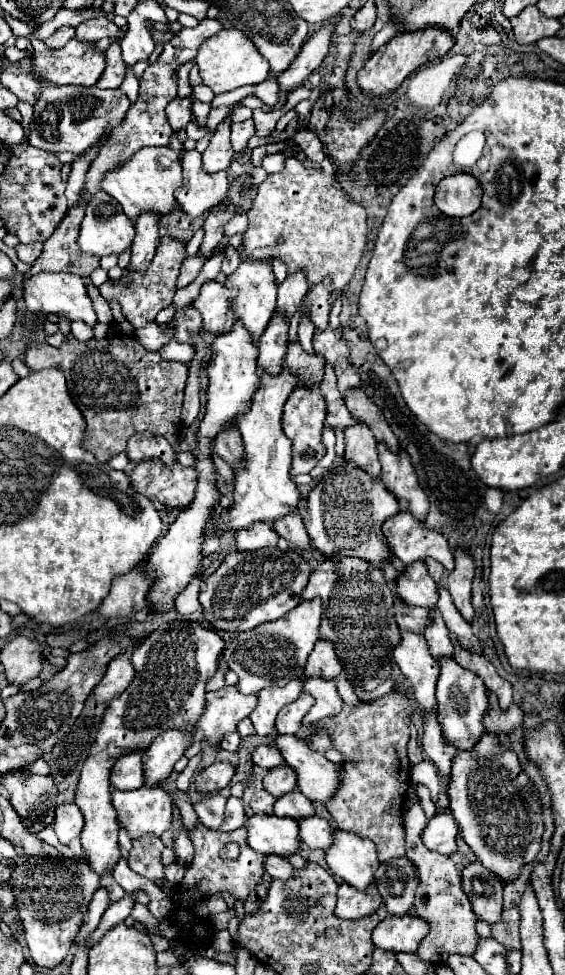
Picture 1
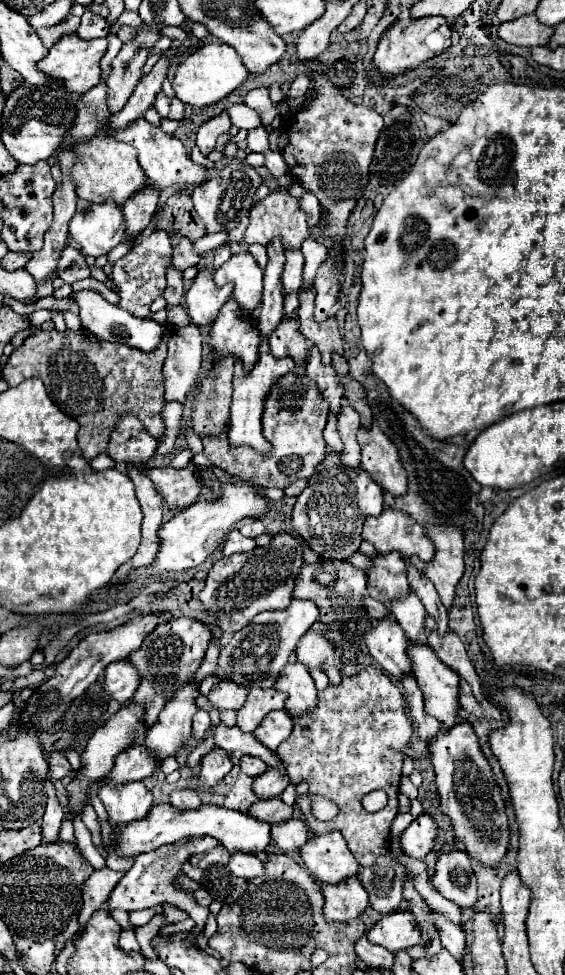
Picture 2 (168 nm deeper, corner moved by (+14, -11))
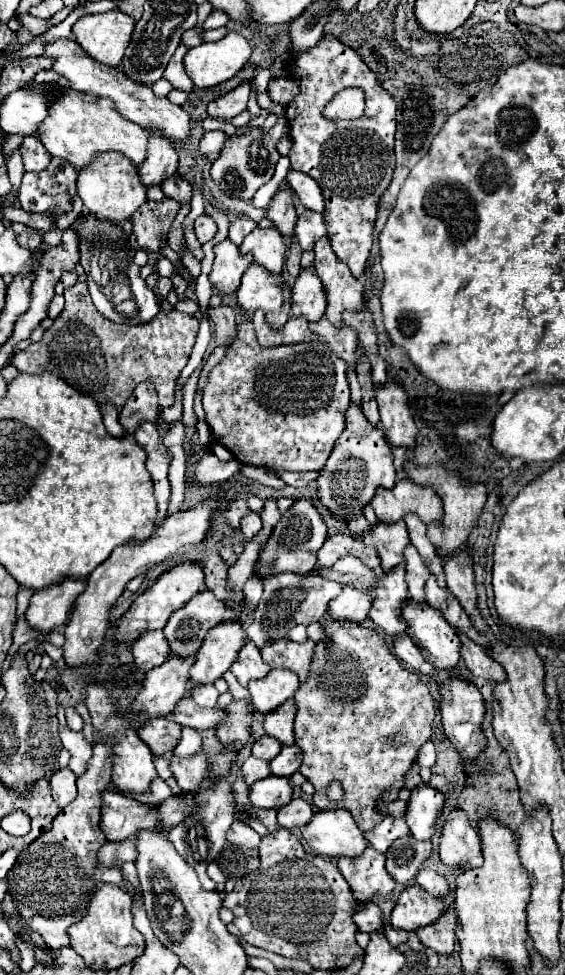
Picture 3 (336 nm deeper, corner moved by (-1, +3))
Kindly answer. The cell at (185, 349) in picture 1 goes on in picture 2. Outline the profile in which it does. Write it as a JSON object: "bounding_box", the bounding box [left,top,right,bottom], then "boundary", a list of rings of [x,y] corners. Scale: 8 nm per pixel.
{"bounding_box":[72,290,166,352],"boundary":[[[82,290],[82,292],[72,292],[72,298],[78,302],[80,306],[80,320],[82,326],[92,332],[94,336],[108,340],[108,342],[118,342],[118,344],[128,344],[132,348],[138,348],[142,352],[154,352],[158,348],[160,342],[164,342],[166,338],[166,324],[158,324],[150,318],[140,320],[136,316],[132,316],[130,312],[122,310],[120,306],[114,306],[110,302],[106,302],[98,292],[92,290]]]}

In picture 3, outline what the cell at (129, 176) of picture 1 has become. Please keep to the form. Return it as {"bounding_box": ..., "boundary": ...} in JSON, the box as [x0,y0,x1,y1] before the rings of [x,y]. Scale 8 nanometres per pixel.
{"bounding_box":[39,84,149,168],"boundary":[[[57,84],[51,98],[51,110],[45,122],[39,124],[39,140],[43,146],[59,158],[65,158],[75,168],[87,166],[99,152],[121,152],[135,166],[139,166],[147,156],[147,136],[149,132],[127,118],[119,118],[115,114],[115,106],[107,102],[107,98],[95,98],[93,94],[83,94],[81,90],[71,88],[69,84]]]}

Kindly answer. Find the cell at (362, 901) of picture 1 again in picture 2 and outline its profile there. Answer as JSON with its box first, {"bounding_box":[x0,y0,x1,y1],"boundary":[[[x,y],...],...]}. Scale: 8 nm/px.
{"bounding_box":[324,878,368,922],"boundary":[[[358,878],[324,886],[324,918],[332,922],[348,922],[358,918],[368,906],[368,892]]]}

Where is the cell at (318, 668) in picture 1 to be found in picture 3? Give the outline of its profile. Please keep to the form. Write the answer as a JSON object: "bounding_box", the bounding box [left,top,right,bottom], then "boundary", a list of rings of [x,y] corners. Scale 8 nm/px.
{"bounding_box":[329,584,373,622],"boundary":[[[353,584],[343,586],[343,592],[329,602],[329,610],[337,620],[363,622],[369,616],[373,602],[371,590],[357,590]]]}

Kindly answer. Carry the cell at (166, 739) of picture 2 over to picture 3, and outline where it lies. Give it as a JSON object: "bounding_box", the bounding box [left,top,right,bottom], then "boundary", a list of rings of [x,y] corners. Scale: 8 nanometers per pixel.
{"bounding_box":[191,620,247,686],"boundary":[[[223,620],[211,628],[203,646],[197,652],[197,660],[191,666],[191,686],[215,682],[235,662],[237,652],[245,646],[247,634],[239,620]]]}

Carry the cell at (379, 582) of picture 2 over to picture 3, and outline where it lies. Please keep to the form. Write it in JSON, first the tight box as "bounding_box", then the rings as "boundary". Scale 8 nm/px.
{"bounding_box":[361,520,409,572],"boundary":[[[377,520],[371,526],[371,530],[365,532],[361,538],[365,544],[371,544],[379,550],[383,572],[389,572],[403,560],[403,550],[409,544],[409,534],[407,534],[405,522],[385,524],[385,522]]]}

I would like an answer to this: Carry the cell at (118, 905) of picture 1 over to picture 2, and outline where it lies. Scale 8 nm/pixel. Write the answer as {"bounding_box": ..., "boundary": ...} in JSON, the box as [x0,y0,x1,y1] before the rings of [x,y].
{"bounding_box":[106,836,218,944],"boundary":[[[196,836],[196,838],[190,838],[182,844],[176,844],[176,846],[170,846],[168,850],[152,850],[152,852],[146,852],[146,854],[140,854],[134,862],[134,866],[130,868],[130,872],[126,872],[124,878],[116,884],[114,892],[110,894],[108,902],[106,902],[106,910],[112,912],[112,910],[126,910],[126,912],[134,912],[134,910],[144,910],[144,908],[154,908],[154,906],[160,906],[164,902],[170,902],[174,906],[178,906],[180,910],[186,910],[190,914],[190,918],[194,920],[196,926],[190,931],[184,938],[184,942],[187,944],[194,944],[196,937],[200,931],[204,928],[204,922],[208,918],[208,910],[198,906],[192,898],[192,894],[184,894],[180,890],[174,888],[174,876],[178,874],[180,870],[180,864],[184,860],[188,860],[188,856],[192,854],[202,854],[202,852],[208,852],[216,846],[218,842],[210,836]]]}

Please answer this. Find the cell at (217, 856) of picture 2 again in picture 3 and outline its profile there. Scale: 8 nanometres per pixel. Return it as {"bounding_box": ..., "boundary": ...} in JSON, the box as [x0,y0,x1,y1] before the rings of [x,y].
{"bounding_box":[227,820,261,848],"boundary":[[[235,820],[231,830],[227,832],[227,840],[235,846],[247,846],[247,848],[257,848],[259,842],[261,842],[261,836],[251,828],[247,826],[245,822],[239,822]]]}

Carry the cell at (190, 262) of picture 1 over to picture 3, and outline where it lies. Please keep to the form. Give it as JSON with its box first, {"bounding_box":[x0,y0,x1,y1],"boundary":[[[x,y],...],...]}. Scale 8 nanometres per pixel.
{"bounding_box":[195,214,217,244],"boundary":[[[205,214],[199,216],[199,218],[195,220],[195,234],[197,234],[197,240],[199,240],[201,244],[213,240],[215,234],[217,234],[217,224],[215,224],[215,220],[213,220],[211,216],[205,216]]]}

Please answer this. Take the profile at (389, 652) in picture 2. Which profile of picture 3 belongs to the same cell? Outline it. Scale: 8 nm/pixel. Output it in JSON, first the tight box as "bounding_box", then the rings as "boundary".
{"bounding_box":[369,562,407,638],"boundary":[[[403,562],[391,570],[391,574],[381,574],[375,582],[375,598],[369,612],[369,618],[381,626],[391,638],[407,630],[405,620],[401,618],[401,606],[407,598],[405,570]]]}

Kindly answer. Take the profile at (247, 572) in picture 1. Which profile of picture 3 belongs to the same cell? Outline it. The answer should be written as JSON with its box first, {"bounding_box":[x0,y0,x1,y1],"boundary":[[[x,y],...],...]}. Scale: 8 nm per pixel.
{"bounding_box":[255,498,327,578],"boundary":[[[309,498],[295,500],[295,504],[281,516],[277,526],[273,528],[265,550],[261,552],[261,560],[257,562],[255,574],[263,578],[267,572],[295,572],[295,574],[309,574],[317,564],[317,550],[327,540],[327,524],[323,522],[321,514],[313,506]]]}

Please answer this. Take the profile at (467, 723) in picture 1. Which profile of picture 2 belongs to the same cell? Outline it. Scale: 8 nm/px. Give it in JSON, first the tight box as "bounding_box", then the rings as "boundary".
{"bounding_box":[408,644,460,730],"boundary":[[[410,644],[408,646],[408,656],[414,664],[412,672],[414,678],[424,694],[424,712],[438,718],[442,722],[442,730],[450,730],[452,726],[458,724],[458,692],[460,692],[460,676],[456,672],[452,672],[448,666],[440,664],[438,656],[434,654],[432,648],[428,646],[420,646],[420,644]]]}

